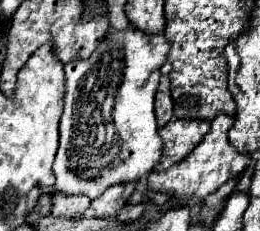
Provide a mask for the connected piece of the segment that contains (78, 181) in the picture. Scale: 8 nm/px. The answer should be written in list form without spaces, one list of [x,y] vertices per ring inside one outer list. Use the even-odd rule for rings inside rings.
[[[111,29],[99,47],[93,51],[93,55],[85,61],[71,61],[65,65],[65,95],[63,95],[63,113],[59,119],[59,151],[53,163],[55,171],[55,183],[51,185],[51,191],[59,189],[59,193],[67,195],[87,195],[89,199],[99,197],[103,189],[109,189],[111,185],[125,185],[131,181],[143,181],[147,179],[155,165],[161,159],[161,137],[157,133],[157,121],[153,113],[153,97],[159,85],[159,67],[165,63],[165,55],[169,51],[167,39],[159,35],[147,35],[139,29],[125,29],[115,31]],[[97,83],[109,83],[109,87],[115,91],[115,107],[111,115],[111,129],[107,129],[107,123],[101,115],[103,95],[99,95]]]

